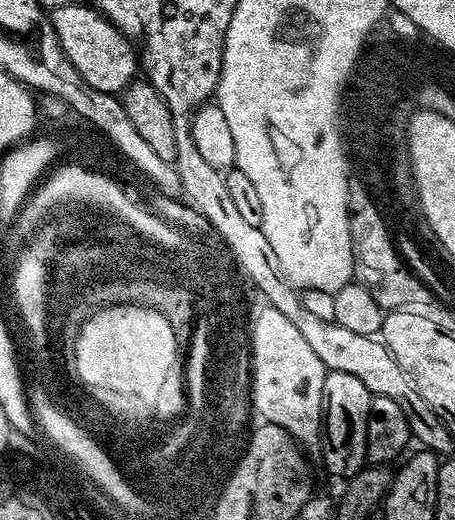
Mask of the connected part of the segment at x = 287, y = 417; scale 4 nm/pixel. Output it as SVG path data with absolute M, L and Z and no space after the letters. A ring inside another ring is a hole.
M270 305L263 309L251 323L251 405L264 422L282 428L305 451L315 451L320 444L324 365L282 312Z

